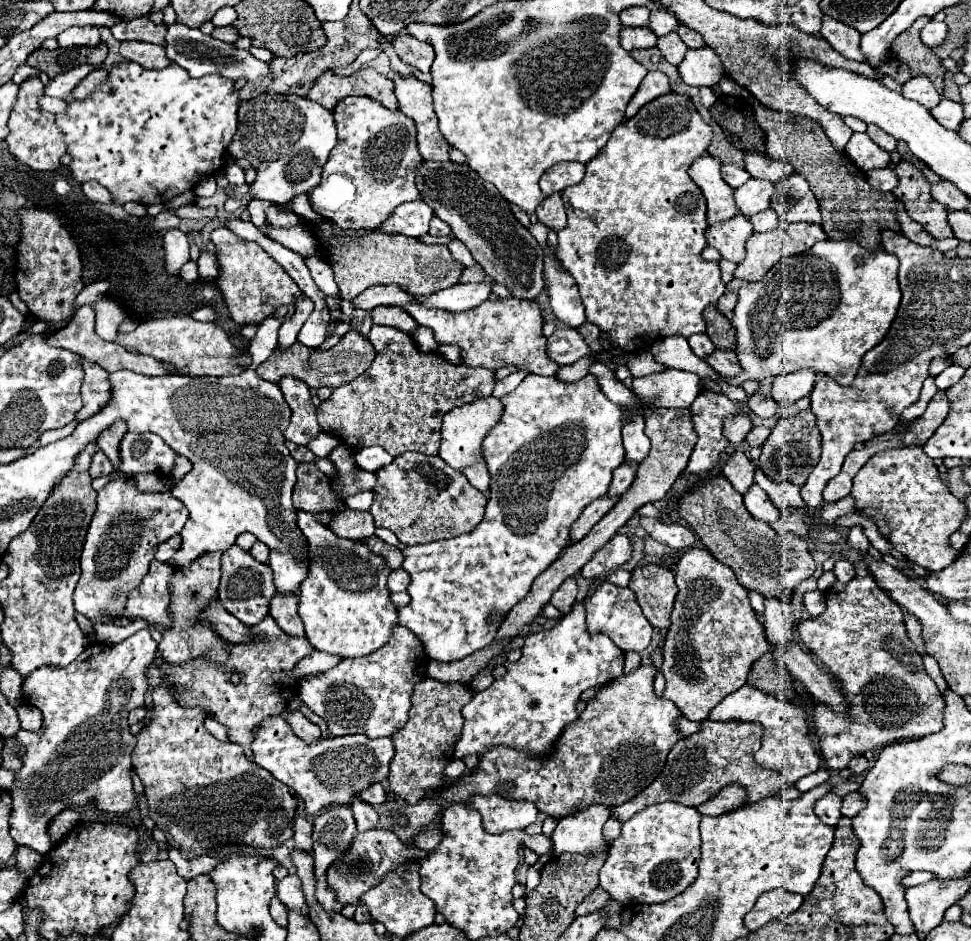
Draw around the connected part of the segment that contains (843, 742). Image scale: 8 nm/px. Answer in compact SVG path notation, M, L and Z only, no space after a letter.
M864 558L854 562L854 568L856 578L846 584L836 582L832 588L828 588L824 592L826 610L816 618L802 620L796 630L800 642L840 680L842 694L846 700L848 716L830 710L822 702L814 706L812 724L818 736L822 758L830 770L846 768L854 756L862 756L868 750L882 750L892 742L904 742L940 732L944 720L942 712L946 706L938 686L922 666L922 656L916 652L912 640L906 634L904 614L900 606L884 590L880 590L874 576L868 572L868 564L864 562Z

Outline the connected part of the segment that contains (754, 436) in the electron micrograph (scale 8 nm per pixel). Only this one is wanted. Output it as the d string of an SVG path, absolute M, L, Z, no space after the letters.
M754 426L754 428L748 432L746 442L748 442L750 446L762 446L768 436L770 436L770 428L766 428L766 426Z

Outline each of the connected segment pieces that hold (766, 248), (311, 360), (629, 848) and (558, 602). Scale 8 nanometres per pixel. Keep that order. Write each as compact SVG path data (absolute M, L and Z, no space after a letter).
M780 220L780 224L776 226L776 230L772 232L754 232L750 236L750 240L746 242L746 258L738 264L738 268L734 270L734 278L740 278L740 280L746 280L746 282L756 282L760 280L780 258L786 258L786 256L796 256L796 254L802 254L806 250L810 250L816 242L820 240L828 240L822 226L818 224L804 224L804 222L784 222Z
M350 330L330 350L320 350L320 348L312 350L312 348L306 348L304 344L300 344L300 342L294 342L294 346L290 346L286 350L278 350L278 348L280 346L276 346L272 356L256 368L256 374L260 378L268 380L268 382L274 382L274 384L278 384L284 376L294 376L294 378L306 382L314 390L318 390L322 386L338 388L338 386L354 380L356 376L360 376L368 370L368 366L372 364L374 356L376 356L376 350L372 348L372 344L366 338L362 338L356 330Z
M662 802L648 806L644 812L634 814L630 820L622 824L620 836L610 844L608 858L600 868L600 888L606 890L620 904L656 904L672 900L682 894L698 876L700 864L700 832L698 832L700 814L696 808L678 804L678 802Z
M568 578L568 580L552 594L550 604L552 604L554 608L558 608L562 616L566 616L566 614L572 610L574 602L576 602L576 592L578 592L578 590L576 590L576 580L574 580L574 578Z

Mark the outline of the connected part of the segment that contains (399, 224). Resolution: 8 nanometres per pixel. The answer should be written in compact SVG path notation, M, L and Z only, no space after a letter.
M414 200L408 204L402 204L394 210L394 214L378 226L386 234L404 234L412 238L422 238L428 234L428 222L434 216L432 208L424 200Z

